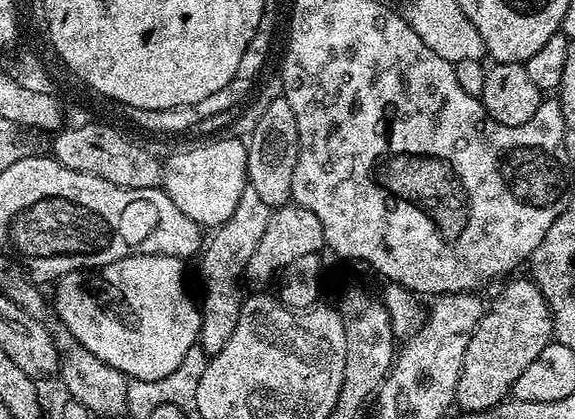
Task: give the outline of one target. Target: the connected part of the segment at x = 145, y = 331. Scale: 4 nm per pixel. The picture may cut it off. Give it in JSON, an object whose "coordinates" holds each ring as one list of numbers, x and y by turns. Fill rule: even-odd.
{"coordinates":[[135,254,128,258,120,258,103,268,70,272,57,281,55,288,58,289,55,290,54,296,52,292,52,307,58,314,58,320,64,322,64,326,68,326,68,330,72,330,72,338,76,338,76,342,80,342,80,346,84,346,84,350,92,350,92,354,96,354,96,358,100,358,100,362,108,362,108,366,116,366,116,370,120,370,132,380,159,380,172,374,172,370,176,370,176,366,180,366,180,362,184,362,184,354,188,354,188,350,192,350,197,345,200,334,202,314,195,297,193,300,189,290,186,289,186,268,182,264,185,263,177,256]]}

